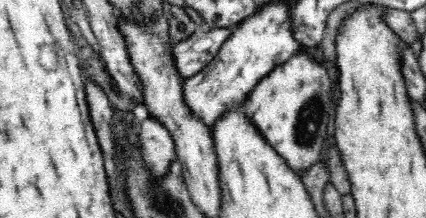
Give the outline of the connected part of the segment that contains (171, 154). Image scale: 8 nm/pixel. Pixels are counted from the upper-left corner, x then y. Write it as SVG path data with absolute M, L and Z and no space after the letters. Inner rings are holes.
M148 118L138 126L140 137L140 151L150 174L164 176L169 171L170 163L178 161L174 141L168 129L157 121L157 118Z

